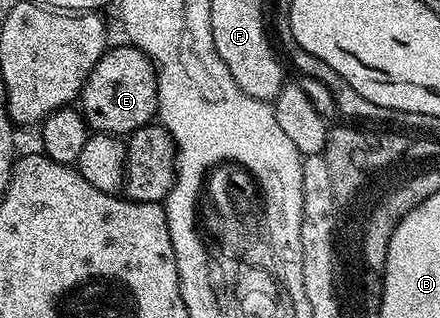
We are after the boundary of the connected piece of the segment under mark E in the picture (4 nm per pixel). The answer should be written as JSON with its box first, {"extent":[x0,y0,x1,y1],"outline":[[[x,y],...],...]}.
{"extent":[80,43,158,135],"outline":[[[129,43],[107,48],[80,94],[80,112],[91,130],[129,135],[151,124],[158,112],[158,70],[145,53]]]}

